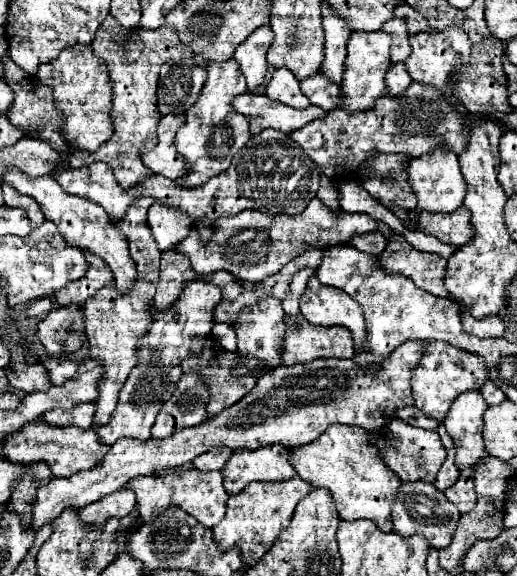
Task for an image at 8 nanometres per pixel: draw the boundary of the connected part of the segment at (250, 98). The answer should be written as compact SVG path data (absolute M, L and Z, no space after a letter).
M242 93L232 101L232 105L248 119L250 135L258 135L268 127L278 129L282 133L292 133L294 129L300 129L306 123L328 115L316 105L310 105L308 109L294 109L290 105L256 93Z

